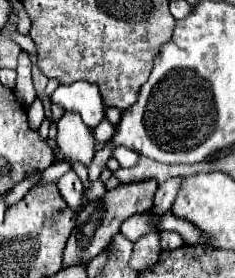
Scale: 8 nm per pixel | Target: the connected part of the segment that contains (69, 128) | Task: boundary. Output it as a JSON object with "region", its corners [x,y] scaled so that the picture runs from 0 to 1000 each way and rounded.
{"region":[[[277,406],[268,428],[243,442],[243,493],[234,529],[243,550],[226,550],[226,594],[268,572],[336,579],[362,601],[387,594],[404,558],[404,486],[396,471],[353,442],[353,428],[328,406]]]}

